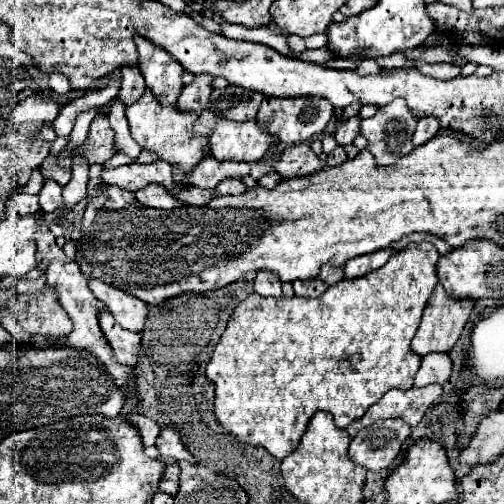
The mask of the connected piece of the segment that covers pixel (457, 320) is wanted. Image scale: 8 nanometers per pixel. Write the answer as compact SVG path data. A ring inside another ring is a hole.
M438 284L426 304L426 310L422 314L422 320L420 320L420 326L416 330L416 336L412 340L412 350L420 356L426 356L430 352L450 352L452 346L458 342L462 330L464 330L464 324L468 322L468 316L474 308L474 300L470 298L452 298L446 294L446 290Z

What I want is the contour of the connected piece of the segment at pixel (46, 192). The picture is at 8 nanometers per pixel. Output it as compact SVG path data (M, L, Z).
M46 180L38 196L40 196L40 208L44 212L54 212L54 210L64 206L62 186L54 180Z

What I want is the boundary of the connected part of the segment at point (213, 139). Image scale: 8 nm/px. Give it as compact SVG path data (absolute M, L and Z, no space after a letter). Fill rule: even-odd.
M220 118L214 128L208 132L212 154L218 160L240 160L240 162L258 162L266 150L280 142L276 136L262 130L256 120L234 122Z

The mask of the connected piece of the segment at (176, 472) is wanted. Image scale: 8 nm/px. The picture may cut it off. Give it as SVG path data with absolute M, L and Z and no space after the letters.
M168 464L164 478L160 482L160 492L166 492L170 496L176 494L176 490L180 488L180 466L178 464Z

